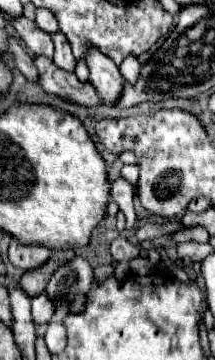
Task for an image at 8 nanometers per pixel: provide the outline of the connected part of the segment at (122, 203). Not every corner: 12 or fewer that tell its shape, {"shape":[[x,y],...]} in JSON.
{"shape":[[117,177],[111,197],[125,213],[126,230],[135,225],[133,185]]}

